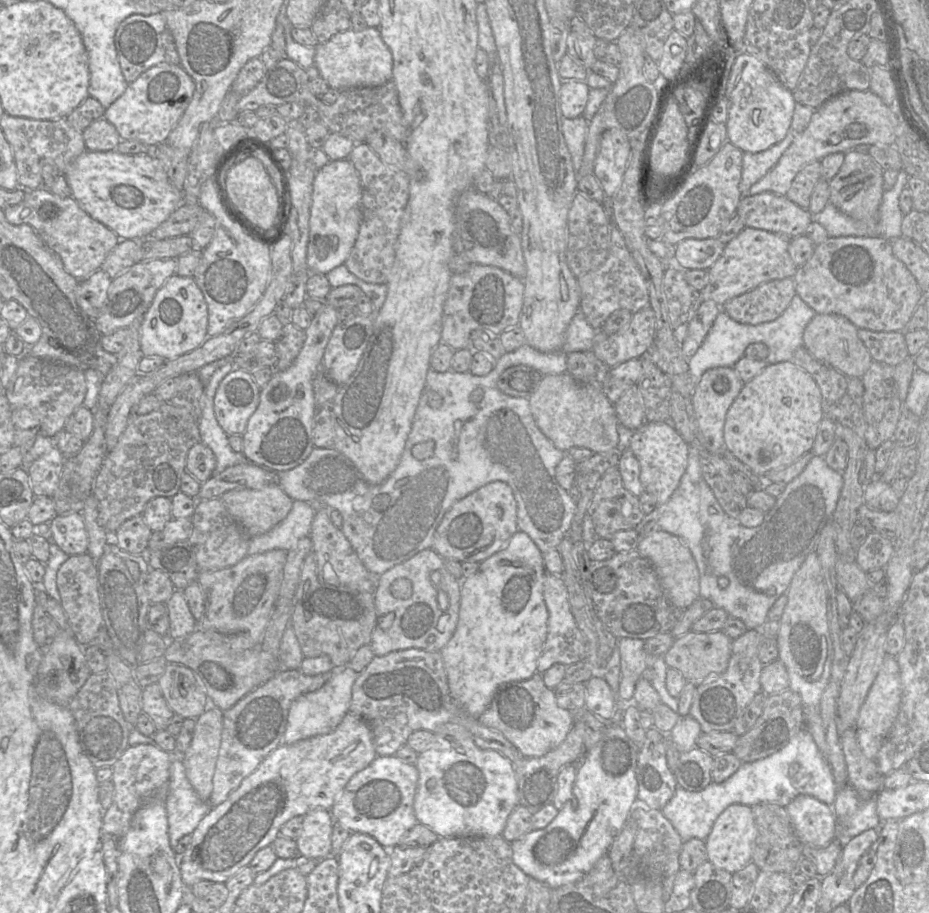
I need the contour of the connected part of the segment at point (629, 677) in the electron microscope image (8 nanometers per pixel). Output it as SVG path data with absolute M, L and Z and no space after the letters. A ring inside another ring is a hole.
M618 638L621 675L616 698L632 702L635 686L642 672L647 668L652 668L655 670L656 675L651 684L658 692L661 702L677 712L678 698L671 696L666 688L668 666L664 661L664 657L647 653L644 644L645 640L643 639Z

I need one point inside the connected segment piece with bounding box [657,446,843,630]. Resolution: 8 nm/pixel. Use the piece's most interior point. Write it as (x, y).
(760, 562)

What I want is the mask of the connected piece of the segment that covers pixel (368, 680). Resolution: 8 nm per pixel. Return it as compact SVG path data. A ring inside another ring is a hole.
M408 648L392 651L383 656L375 655L368 666L359 673L352 687L350 711L367 722L372 736L377 756L394 755L403 745L407 745L410 734L424 729L439 733L439 728L446 723L463 726L476 746L486 750L496 750L508 758L512 763L522 759L521 753L510 743L501 732L482 725L478 719L472 717L451 696L447 673L438 651L426 651L419 648Z

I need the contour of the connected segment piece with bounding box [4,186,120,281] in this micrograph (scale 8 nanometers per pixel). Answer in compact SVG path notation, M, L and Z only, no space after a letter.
M46 187L26 190L24 199L4 209L6 220L13 225L29 224L46 245L59 255L65 270L78 281L101 268L107 255L120 241L119 236L85 212L72 197L60 197Z

